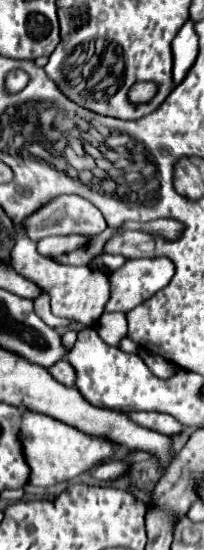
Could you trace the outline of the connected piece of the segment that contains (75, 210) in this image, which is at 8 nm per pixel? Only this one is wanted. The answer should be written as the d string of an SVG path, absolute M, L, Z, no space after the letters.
M60 195L60 197L50 199L32 217L24 219L22 227L16 227L16 231L22 231L22 229L28 235L28 239L32 239L32 241L40 241L42 237L48 237L48 235L68 235L68 233L92 237L106 229L106 221L104 221L102 213L92 203L88 203L88 199L84 199L80 195Z

